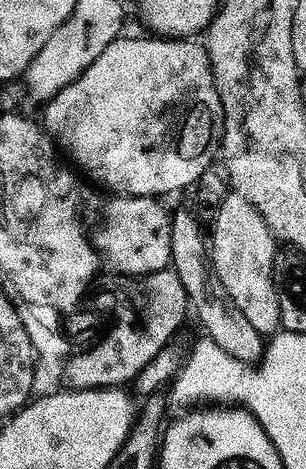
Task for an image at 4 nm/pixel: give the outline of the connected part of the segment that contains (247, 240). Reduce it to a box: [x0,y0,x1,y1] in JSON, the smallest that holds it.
[212,193,282,337]

